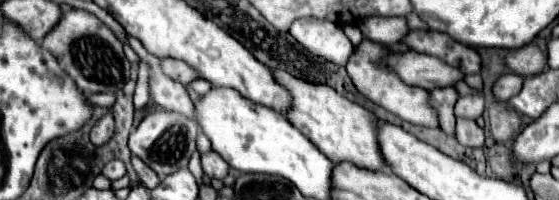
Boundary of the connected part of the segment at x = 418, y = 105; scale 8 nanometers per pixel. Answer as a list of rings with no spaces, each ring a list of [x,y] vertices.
[[[363,40],[357,50],[353,52],[353,56],[347,62],[347,72],[351,74],[351,78],[355,78],[355,86],[359,86],[359,92],[369,98],[371,102],[375,102],[377,106],[383,106],[385,110],[389,110],[391,114],[399,116],[405,122],[411,124],[425,124],[425,126],[439,126],[435,122],[435,110],[431,110],[431,106],[427,106],[427,90],[417,88],[417,86],[409,86],[405,82],[401,82],[399,78],[395,78],[395,74],[383,74],[383,70],[375,70],[375,58],[379,58],[379,54],[387,54],[387,48],[383,44],[371,42],[371,40]]]

